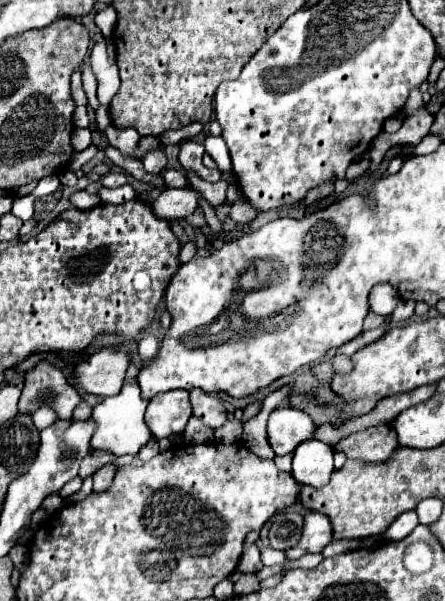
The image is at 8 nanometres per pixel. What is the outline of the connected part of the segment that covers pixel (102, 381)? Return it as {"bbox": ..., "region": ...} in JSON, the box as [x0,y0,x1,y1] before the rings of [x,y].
{"bbox":[71,350,129,396],"region":[[[99,350],[91,354],[87,360],[79,362],[71,378],[73,384],[87,394],[97,396],[115,396],[123,382],[125,370],[129,366],[129,356],[121,350]]]}

